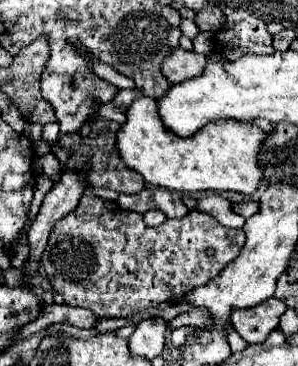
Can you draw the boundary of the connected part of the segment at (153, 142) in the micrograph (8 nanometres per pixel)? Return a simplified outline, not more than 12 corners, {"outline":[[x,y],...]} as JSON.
{"outline":[[139,97],[117,131],[125,167],[181,193],[261,183],[265,133],[217,119],[175,137]]}

